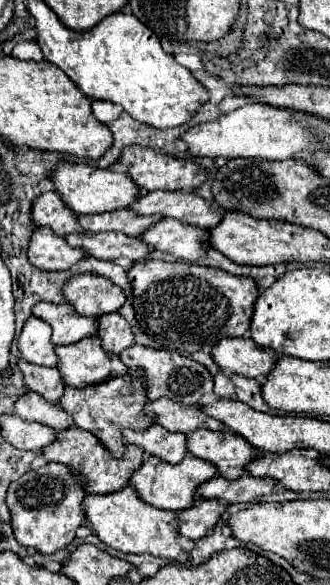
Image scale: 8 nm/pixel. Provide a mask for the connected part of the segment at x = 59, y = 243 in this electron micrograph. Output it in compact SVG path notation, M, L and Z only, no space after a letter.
M37 228L33 238L31 238L31 244L29 244L29 260L41 268L41 270L69 270L71 266L75 266L77 262L81 262L83 258L87 256L85 250L81 248L71 248L63 236L57 236L53 230L49 228Z

